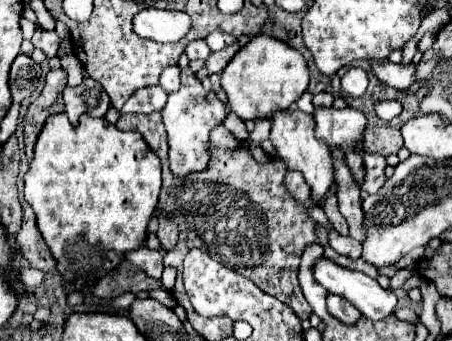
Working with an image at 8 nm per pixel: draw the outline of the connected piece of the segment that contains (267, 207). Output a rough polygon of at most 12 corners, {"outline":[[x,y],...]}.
{"outline":[[161,113],[121,115],[161,159],[169,265],[205,247],[309,319],[297,281],[317,223],[221,125],[211,165],[169,171]]}

